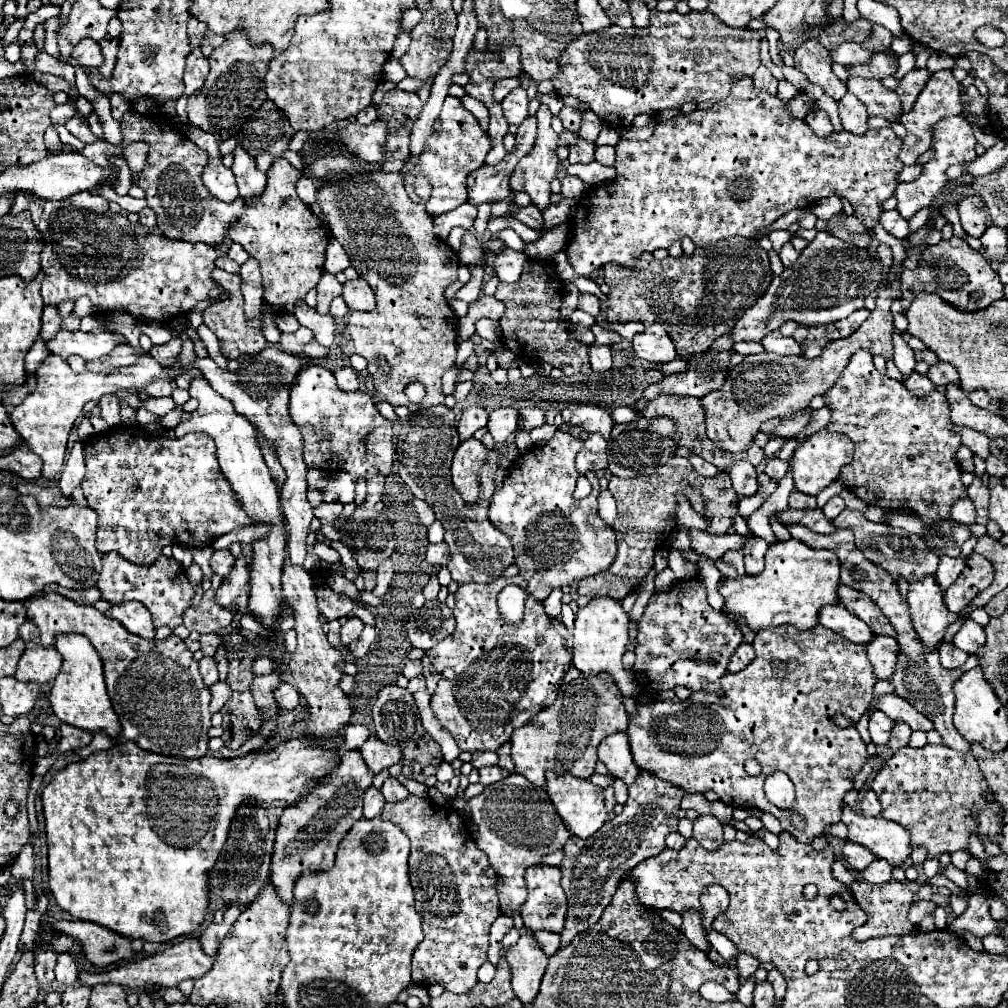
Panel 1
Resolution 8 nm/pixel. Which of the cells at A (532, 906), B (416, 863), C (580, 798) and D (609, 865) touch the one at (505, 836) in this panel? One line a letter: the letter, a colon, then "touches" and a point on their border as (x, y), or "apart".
A: touches (525, 883)
B: touches (492, 871)
C: touches (557, 812)
D: touches (565, 842)

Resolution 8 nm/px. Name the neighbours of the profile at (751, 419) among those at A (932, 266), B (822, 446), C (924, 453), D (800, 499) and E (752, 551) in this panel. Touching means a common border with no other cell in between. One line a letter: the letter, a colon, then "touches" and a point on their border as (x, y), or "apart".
A: touches (910, 269)
B: apart
C: touches (846, 366)
D: apart
E: apart

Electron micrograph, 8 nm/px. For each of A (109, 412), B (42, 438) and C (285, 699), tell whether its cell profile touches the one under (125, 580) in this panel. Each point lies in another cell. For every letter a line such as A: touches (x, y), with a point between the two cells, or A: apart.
A: apart
B: apart
C: apart

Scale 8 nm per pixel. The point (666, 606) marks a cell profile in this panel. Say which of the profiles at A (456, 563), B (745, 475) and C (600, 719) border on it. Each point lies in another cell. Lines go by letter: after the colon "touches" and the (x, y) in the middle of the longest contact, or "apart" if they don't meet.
A: apart
B: apart
C: apart

